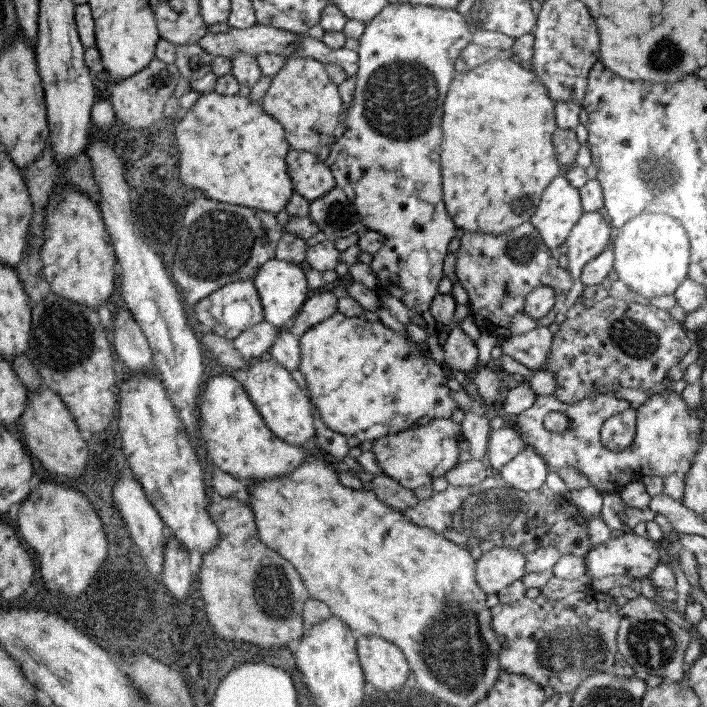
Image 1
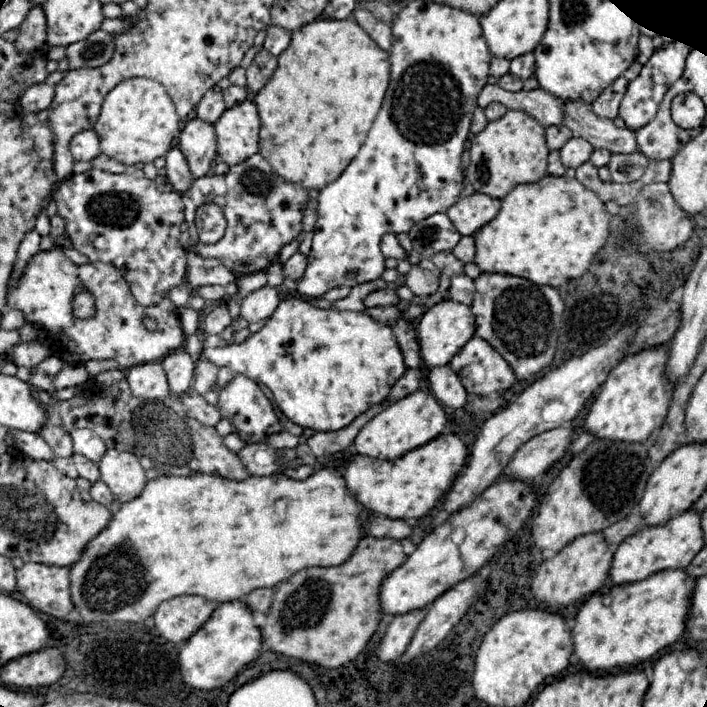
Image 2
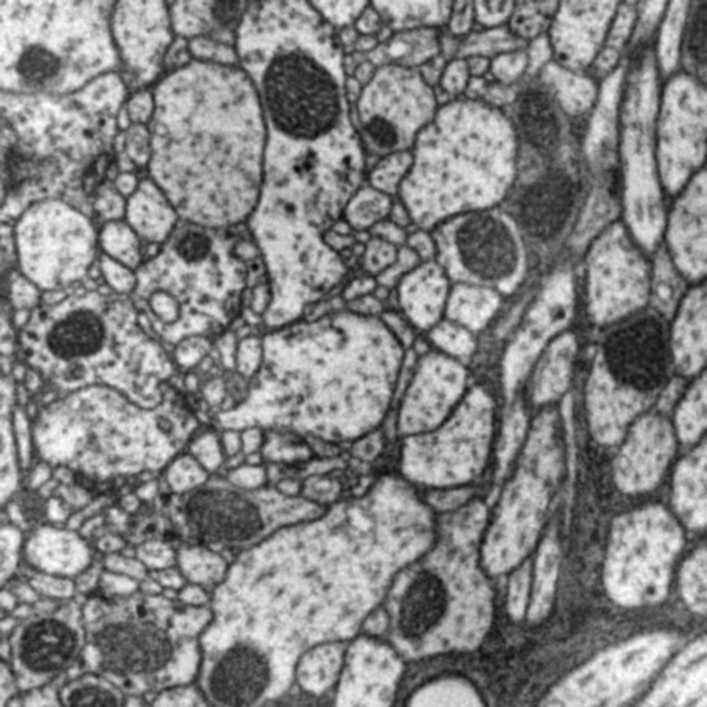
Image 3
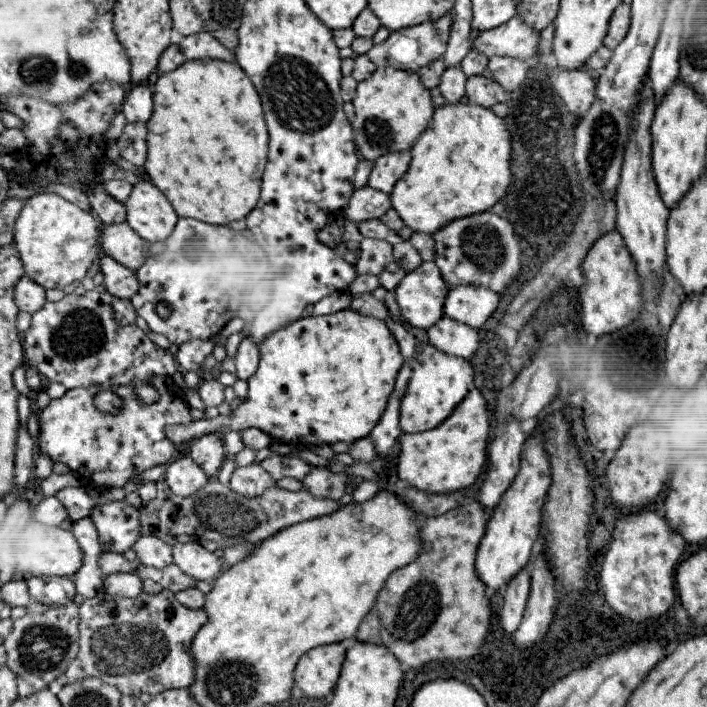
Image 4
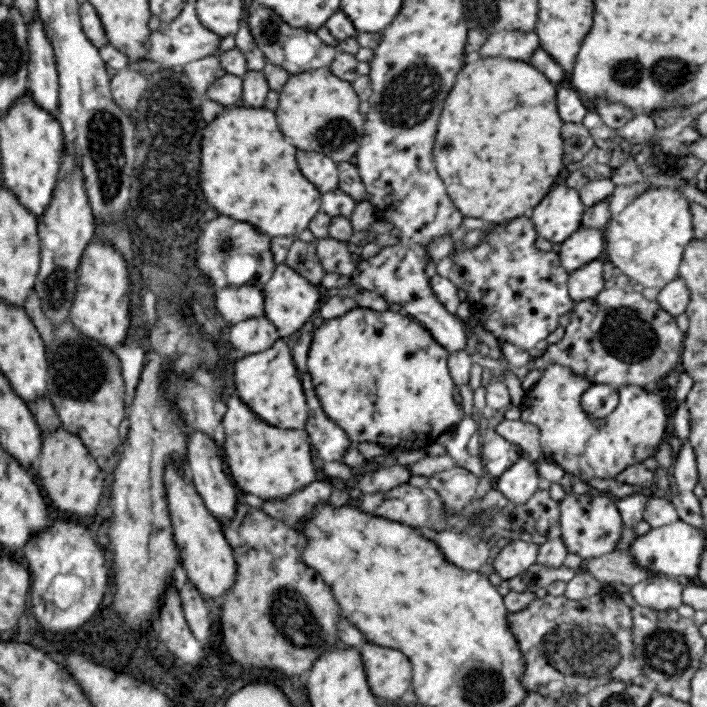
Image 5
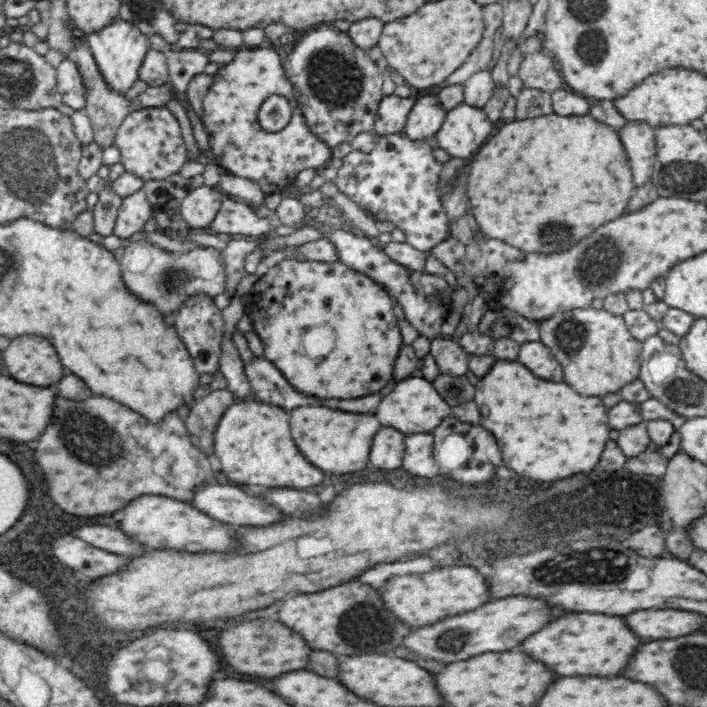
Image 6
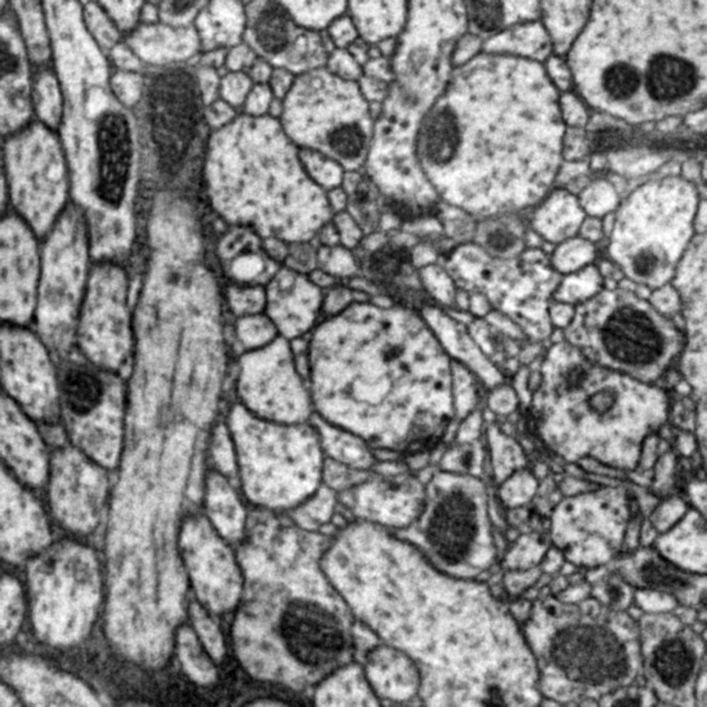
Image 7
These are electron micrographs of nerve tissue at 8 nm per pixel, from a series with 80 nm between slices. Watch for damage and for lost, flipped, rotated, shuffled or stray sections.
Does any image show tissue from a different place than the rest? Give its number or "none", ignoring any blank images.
none

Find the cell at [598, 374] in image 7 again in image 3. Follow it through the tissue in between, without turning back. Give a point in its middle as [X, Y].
[105, 440]

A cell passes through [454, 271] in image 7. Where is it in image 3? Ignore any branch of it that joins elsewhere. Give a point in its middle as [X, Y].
[199, 265]

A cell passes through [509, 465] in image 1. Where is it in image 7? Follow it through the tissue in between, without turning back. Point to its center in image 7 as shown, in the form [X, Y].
[516, 490]

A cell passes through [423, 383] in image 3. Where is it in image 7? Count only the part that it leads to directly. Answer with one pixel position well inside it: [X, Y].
[268, 384]

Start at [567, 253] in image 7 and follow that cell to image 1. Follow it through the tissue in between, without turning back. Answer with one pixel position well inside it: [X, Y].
[590, 234]

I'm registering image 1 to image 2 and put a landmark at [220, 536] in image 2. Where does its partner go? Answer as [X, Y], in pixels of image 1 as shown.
[387, 577]

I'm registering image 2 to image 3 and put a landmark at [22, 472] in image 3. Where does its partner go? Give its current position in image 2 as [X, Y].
[5, 306]

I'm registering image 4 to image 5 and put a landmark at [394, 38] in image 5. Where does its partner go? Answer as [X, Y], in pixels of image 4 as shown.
[312, 38]

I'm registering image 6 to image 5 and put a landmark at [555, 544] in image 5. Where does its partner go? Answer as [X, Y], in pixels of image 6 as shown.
[138, 178]

